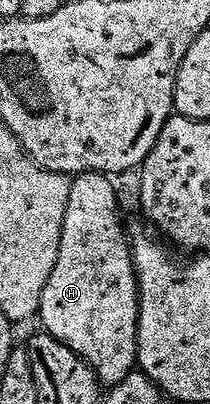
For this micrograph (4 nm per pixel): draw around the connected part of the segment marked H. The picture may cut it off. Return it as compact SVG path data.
M79 173L71 180L56 267L48 275L38 308L41 328L68 346L106 387L120 383L138 363L138 280L134 275L132 245L128 237L126 241L118 218L118 193L110 181L113 180L104 173Z

